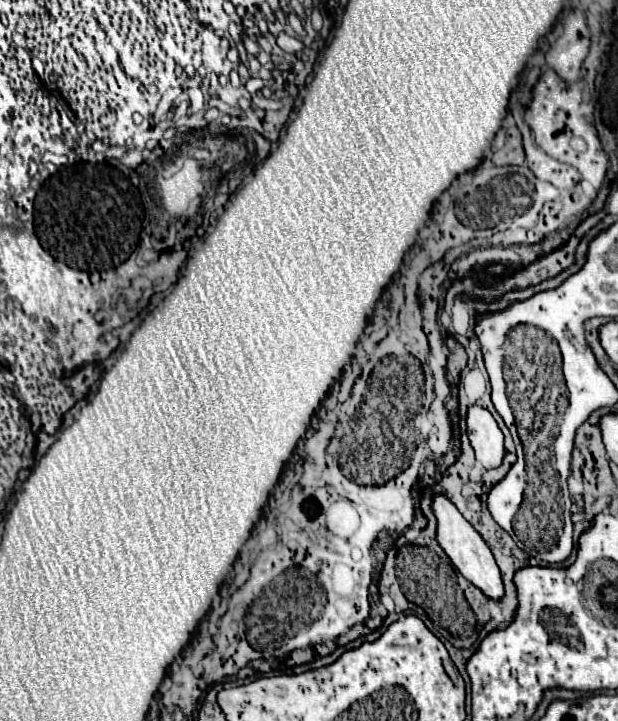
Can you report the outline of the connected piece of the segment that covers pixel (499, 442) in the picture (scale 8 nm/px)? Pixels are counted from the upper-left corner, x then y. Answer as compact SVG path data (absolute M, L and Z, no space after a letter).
M470 406L466 424L468 424L468 438L472 442L478 462L486 470L498 468L504 460L506 450L504 450L504 434L498 428L494 416L482 406Z

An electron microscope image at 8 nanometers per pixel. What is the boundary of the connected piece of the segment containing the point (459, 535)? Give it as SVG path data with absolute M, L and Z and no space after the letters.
M446 496L434 498L432 508L438 518L438 536L436 536L438 544L444 548L444 552L448 554L452 564L458 568L458 572L466 580L470 580L476 588L480 588L492 602L498 602L504 596L504 584L502 584L500 568L490 552L488 544L484 542L484 538L474 530L474 526L458 512L458 508Z

